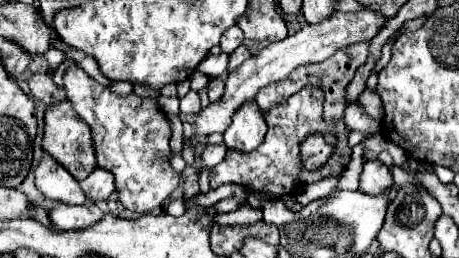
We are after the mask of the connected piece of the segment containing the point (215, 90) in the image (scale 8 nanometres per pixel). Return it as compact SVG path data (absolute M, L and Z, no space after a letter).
M211 78L209 80L209 84L207 84L207 92L209 92L209 100L211 102L217 102L221 96L223 96L223 88L225 84L223 84L223 80L219 80L219 78Z

